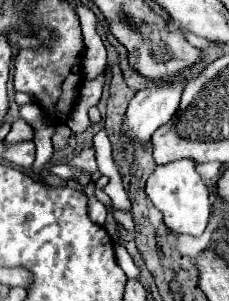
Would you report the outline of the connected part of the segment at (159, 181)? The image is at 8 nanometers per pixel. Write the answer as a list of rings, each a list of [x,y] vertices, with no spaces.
[[[176,160],[164,166],[156,166],[156,170],[150,174],[146,182],[146,196],[162,212],[164,224],[170,232],[190,234],[194,238],[200,238],[202,232],[206,230],[208,216],[210,216],[208,188],[198,176],[192,160]]]

